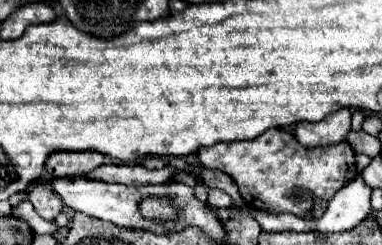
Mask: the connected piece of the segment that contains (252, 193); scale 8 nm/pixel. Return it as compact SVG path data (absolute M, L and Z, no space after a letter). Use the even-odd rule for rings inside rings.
M267 129L251 141L215 143L211 147L201 147L197 155L203 167L219 169L233 177L249 207L277 213L293 213L299 217L305 217L315 207L315 201L293 199L295 189L307 189L317 199L331 201L333 195L351 181L351 177L357 177L355 153L347 141L329 147L307 149L301 147L295 135L287 129Z

